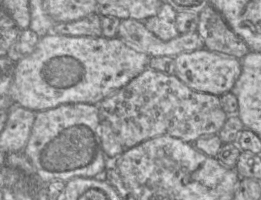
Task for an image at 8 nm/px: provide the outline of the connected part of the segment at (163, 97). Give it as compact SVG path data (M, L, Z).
M150 68L97 106L101 120L110 123L124 149L161 135L193 143L201 136L218 134L228 117L219 96L194 91L174 74L167 75Z

